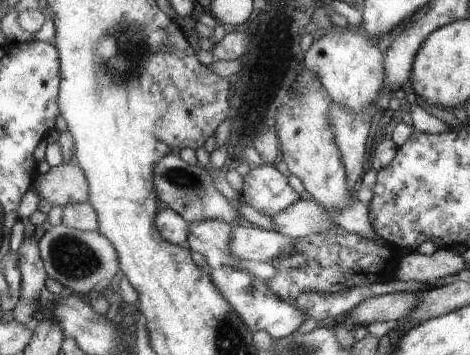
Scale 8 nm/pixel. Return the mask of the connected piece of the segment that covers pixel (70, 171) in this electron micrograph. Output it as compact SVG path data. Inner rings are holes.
M75 162L51 167L34 179L34 191L42 201L53 206L83 204L90 201L88 181L82 168Z

